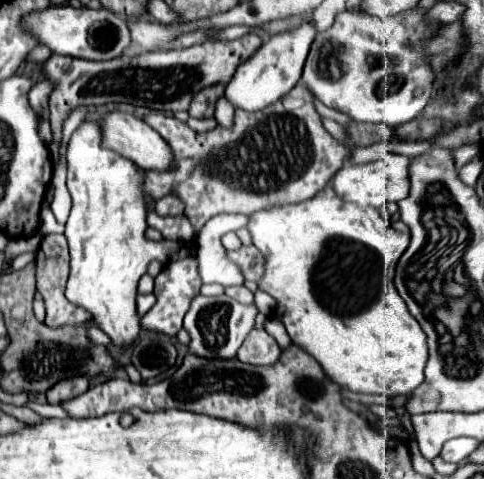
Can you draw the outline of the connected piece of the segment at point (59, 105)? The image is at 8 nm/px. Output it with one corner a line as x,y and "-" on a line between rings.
245,34
231,42
203,42
189,48
175,48
175,50
159,50
159,52
145,52
137,56
121,54
119,58
93,62
81,60
61,54
51,54
41,70
45,78
53,84
53,92
49,94
49,122
53,130
53,140
49,142
49,152
53,164
59,162
59,148
61,148
61,128
63,120
75,110
77,106
103,106
109,102
125,102
133,106
143,106
149,110
159,112
177,112
189,110
189,102
195,92
207,88
211,84
223,82
227,84
237,66
245,62
257,48
261,46
261,38
255,34

